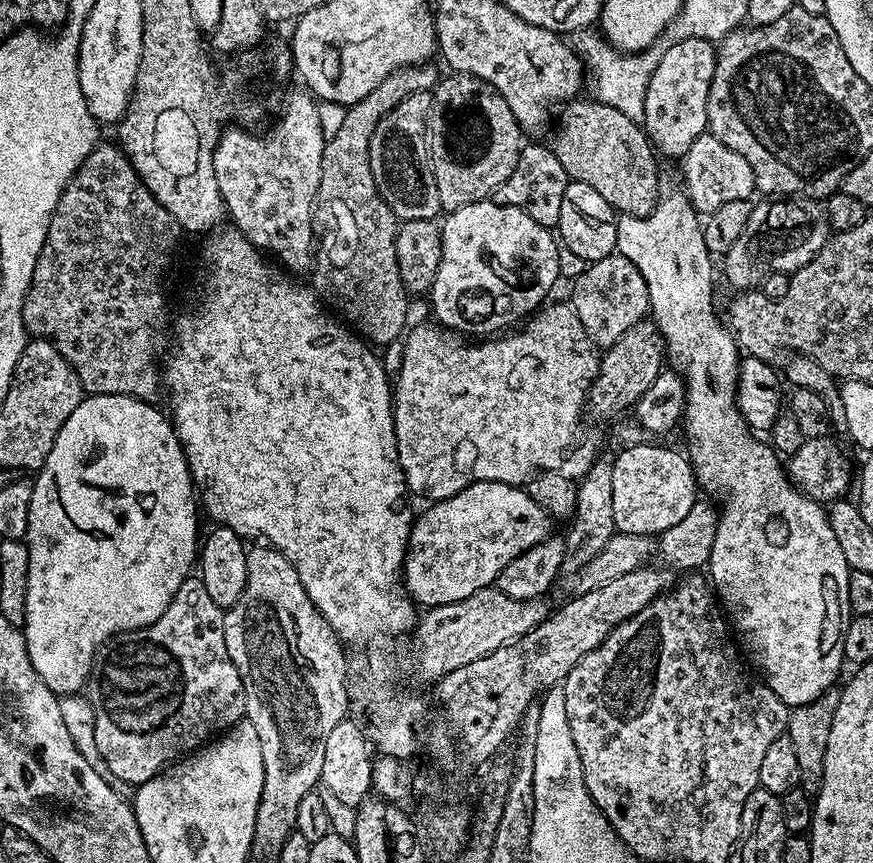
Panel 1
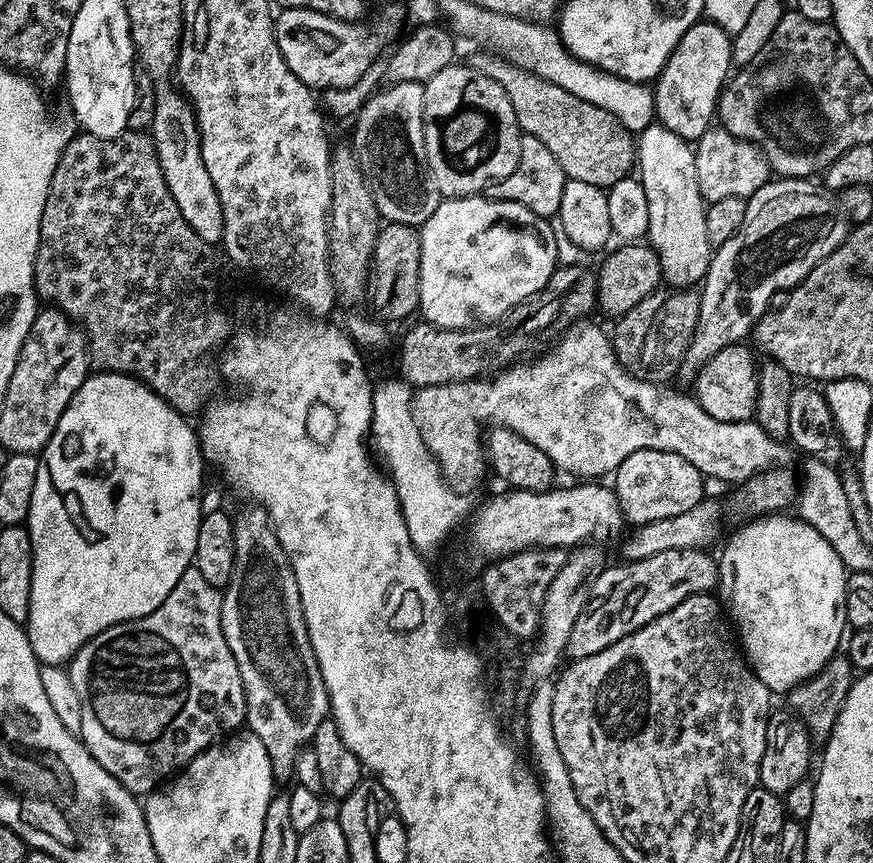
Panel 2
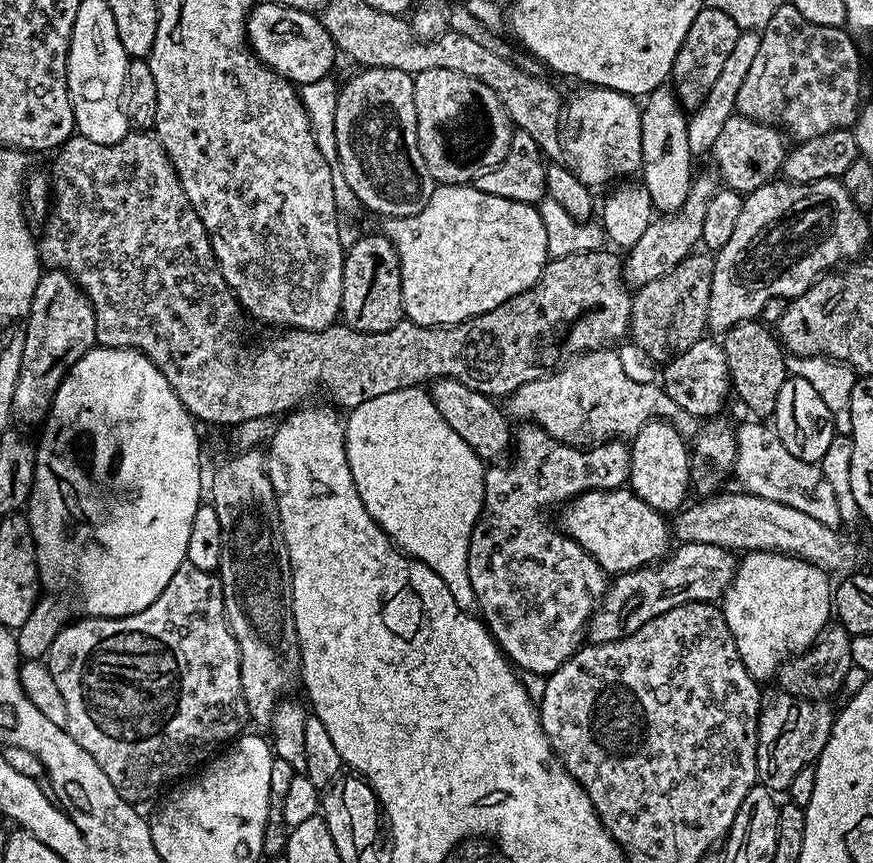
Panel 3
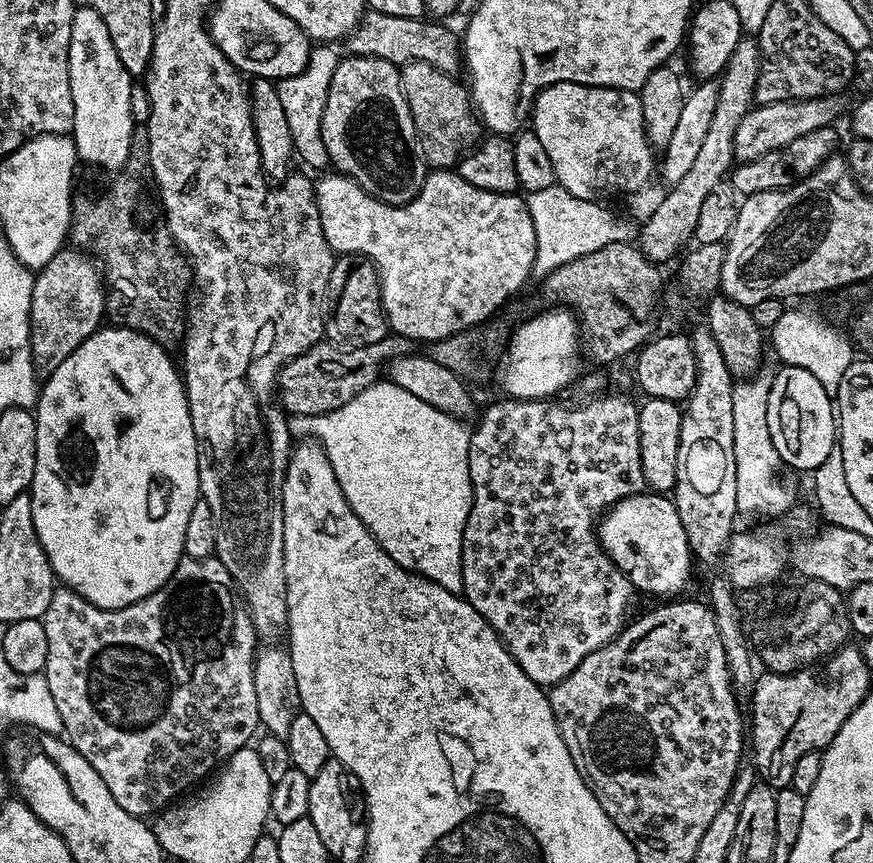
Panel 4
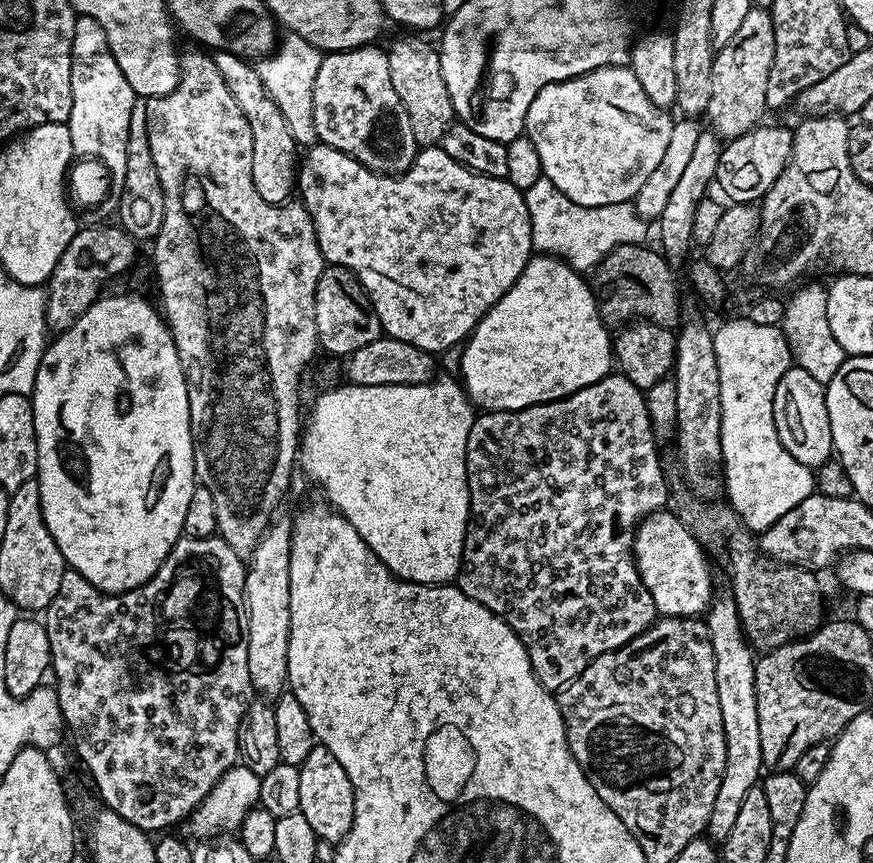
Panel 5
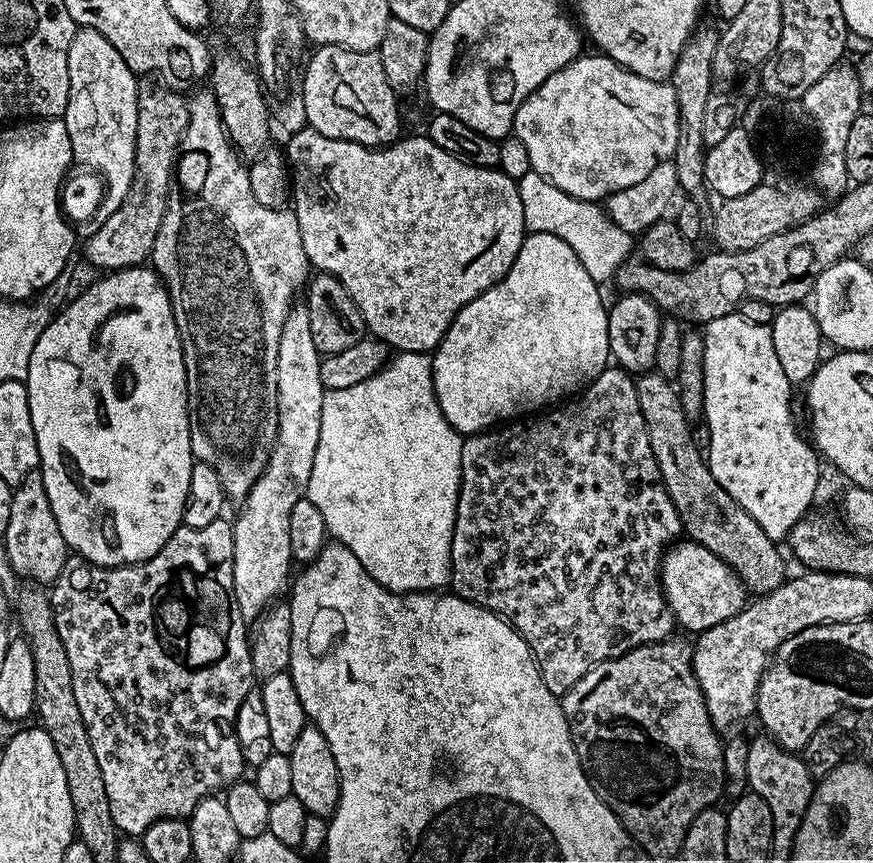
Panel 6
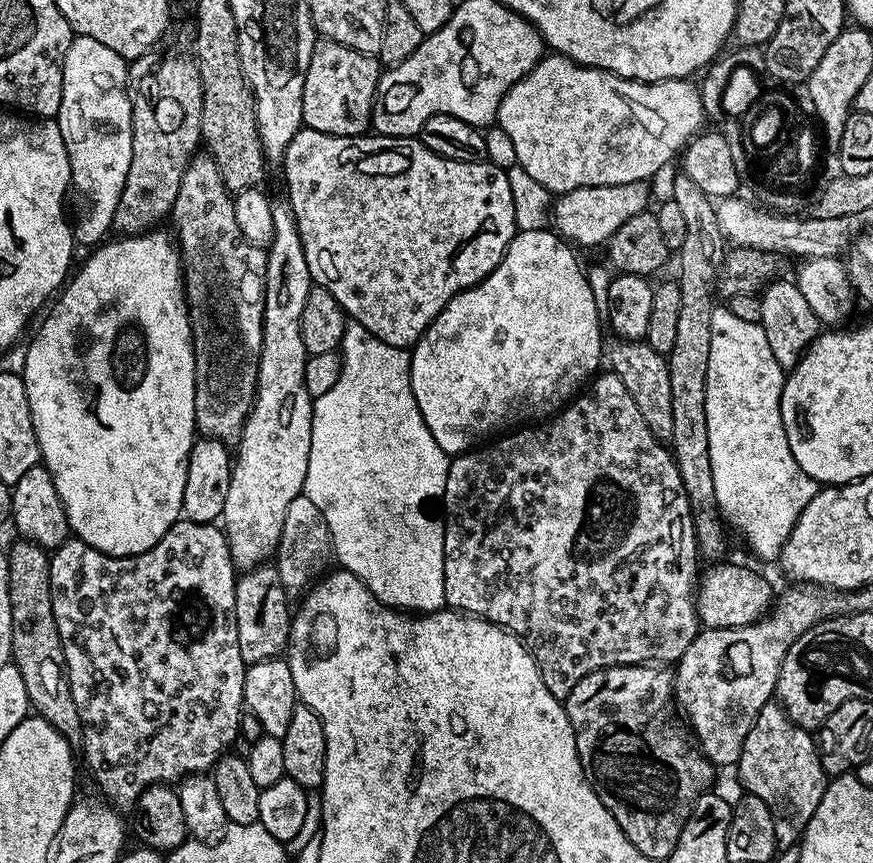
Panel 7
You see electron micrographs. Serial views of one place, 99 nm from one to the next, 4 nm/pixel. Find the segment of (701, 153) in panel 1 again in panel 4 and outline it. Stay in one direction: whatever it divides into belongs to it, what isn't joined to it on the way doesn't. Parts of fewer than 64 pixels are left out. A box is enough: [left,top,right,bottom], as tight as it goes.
[734,95,840,162]

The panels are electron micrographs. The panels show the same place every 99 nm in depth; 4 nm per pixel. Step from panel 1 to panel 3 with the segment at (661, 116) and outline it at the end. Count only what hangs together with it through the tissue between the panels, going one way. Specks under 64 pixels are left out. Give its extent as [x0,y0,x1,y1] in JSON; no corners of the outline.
[671,6,740,110]

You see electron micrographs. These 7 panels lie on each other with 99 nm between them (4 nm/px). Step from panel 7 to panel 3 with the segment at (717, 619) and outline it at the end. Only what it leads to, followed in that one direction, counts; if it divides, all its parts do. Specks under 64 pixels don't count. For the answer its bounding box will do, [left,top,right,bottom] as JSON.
[562,488,670,573]

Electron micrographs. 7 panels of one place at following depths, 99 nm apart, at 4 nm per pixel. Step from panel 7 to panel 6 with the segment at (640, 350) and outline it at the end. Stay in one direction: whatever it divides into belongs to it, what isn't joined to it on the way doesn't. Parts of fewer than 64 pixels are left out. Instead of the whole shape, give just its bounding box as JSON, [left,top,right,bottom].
[635,370,786,594]

